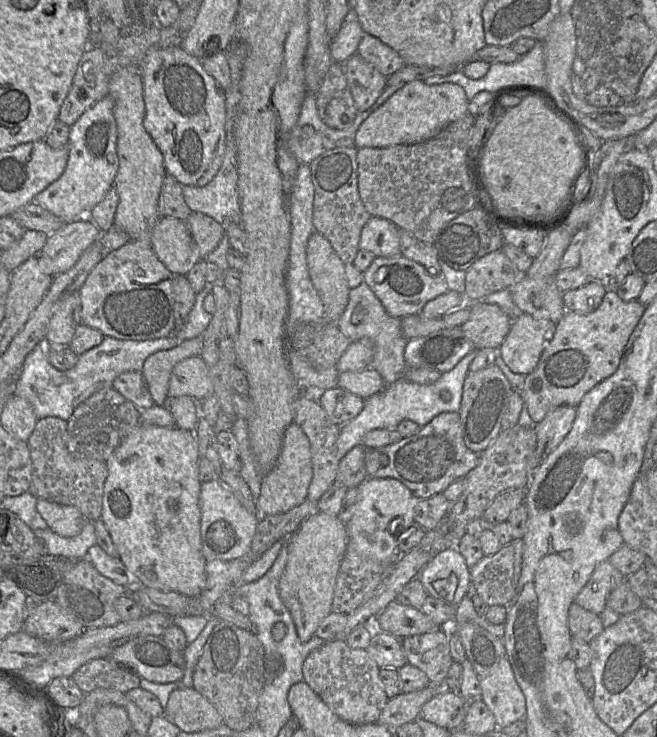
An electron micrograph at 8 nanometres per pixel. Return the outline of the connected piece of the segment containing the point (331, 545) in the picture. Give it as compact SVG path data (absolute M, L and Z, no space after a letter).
M321 511L306 518L295 532L286 538L287 561L279 580L279 596L290 612L301 642L315 636L321 621L331 612L336 578L348 544L345 524L337 516Z

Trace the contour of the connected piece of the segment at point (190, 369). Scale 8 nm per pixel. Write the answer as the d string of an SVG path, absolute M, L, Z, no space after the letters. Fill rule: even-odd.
M200 356L180 361L171 372L168 396L189 396L202 401L214 393L208 368Z

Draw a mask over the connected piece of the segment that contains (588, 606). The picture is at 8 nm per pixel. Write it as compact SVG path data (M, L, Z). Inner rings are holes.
M609 560L602 561L595 567L574 601L584 609L599 615L607 606L608 595L625 580L626 577Z

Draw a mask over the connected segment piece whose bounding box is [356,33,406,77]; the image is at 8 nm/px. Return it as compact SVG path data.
M368 33L361 38L356 53L374 65L386 77L406 64L397 51Z

